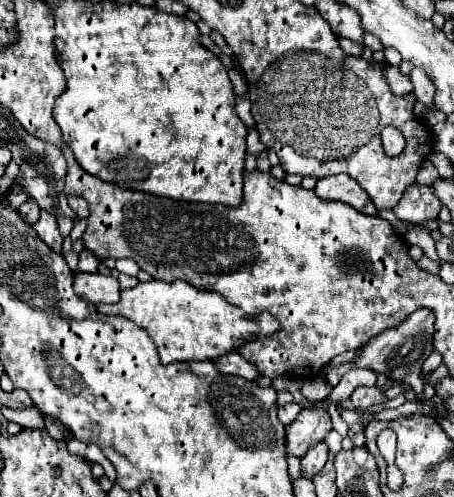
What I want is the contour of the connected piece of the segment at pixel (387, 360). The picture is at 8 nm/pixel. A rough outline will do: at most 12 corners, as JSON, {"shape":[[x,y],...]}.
{"shape":[[418,309],[368,341],[352,367],[408,383],[420,397],[434,315]]}

